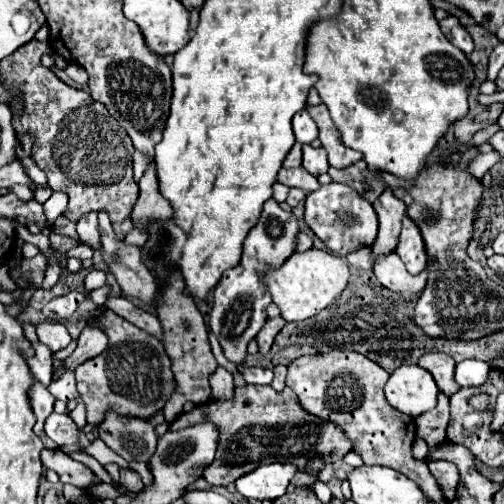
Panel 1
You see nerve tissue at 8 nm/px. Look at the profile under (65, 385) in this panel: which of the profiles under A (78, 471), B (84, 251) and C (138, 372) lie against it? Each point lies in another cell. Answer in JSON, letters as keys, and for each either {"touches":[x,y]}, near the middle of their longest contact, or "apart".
{"A":"apart","B":"apart","C":{"touches":[75,384]}}

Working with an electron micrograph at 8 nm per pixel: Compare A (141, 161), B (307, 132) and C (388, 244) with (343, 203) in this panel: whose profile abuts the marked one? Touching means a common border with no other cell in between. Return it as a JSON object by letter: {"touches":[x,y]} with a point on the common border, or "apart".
{"A":"apart","B":"apart","C":{"touches":[378,223]}}

